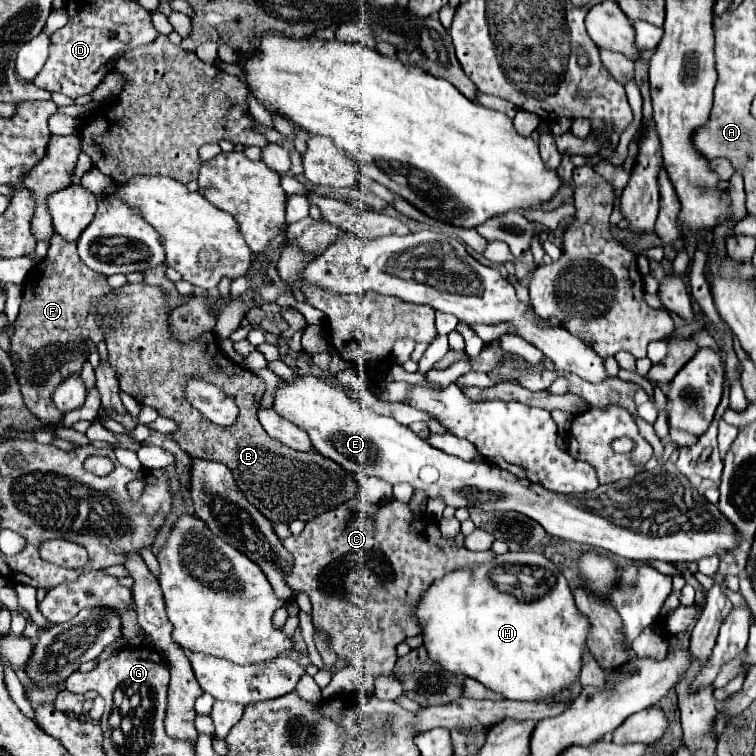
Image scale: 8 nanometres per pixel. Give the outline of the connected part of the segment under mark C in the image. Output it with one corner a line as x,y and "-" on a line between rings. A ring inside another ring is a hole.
394,498
382,506
366,508
352,508
350,502
340,504
338,508
306,522
306,528
298,536
288,536
282,544
294,556
294,570
288,576
288,584
310,598
314,626
330,634
330,646
338,658
346,658
352,666
362,670
362,686
368,694
374,692
376,676
394,676
392,668
398,658
396,646
408,636
420,634
422,624
414,616
414,608
418,606
422,592
450,570
472,570
474,566
496,558
492,550
472,552
468,548
458,548
454,540
446,540
436,526
424,526
406,504
400,504

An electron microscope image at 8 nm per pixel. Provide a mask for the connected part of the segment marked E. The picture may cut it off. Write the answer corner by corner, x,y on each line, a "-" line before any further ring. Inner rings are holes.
308,374
300,376
296,380
288,380
286,386
278,388
274,410
282,416
286,416
290,422
300,426
308,432
312,446
326,458
332,458
342,468
350,472
366,472
366,476
376,476
392,486
396,484
410,484
414,490
426,492
426,498
440,496
446,506
476,506
482,510
514,510
520,512
532,520
536,520
550,536
558,536
564,540
574,540
580,544
590,544
596,550
612,552
616,556
624,556
628,560
664,560
670,564
676,562
698,562
706,556
720,556
730,550
734,550
740,542
738,530
734,530
734,524
718,510
718,504
710,504
690,482
684,474
680,474
674,466
674,462
658,464
652,472
640,472
638,478
630,480
618,480
606,486
600,486
598,490
576,494
576,496
562,496
544,490
542,486
534,486
526,480
516,478
514,474
490,464
490,462
464,462
462,458
450,456
434,446
430,446
426,440
416,436
408,426
398,424
394,418
380,416
352,398
348,398
342,390
332,388
324,384
320,378

